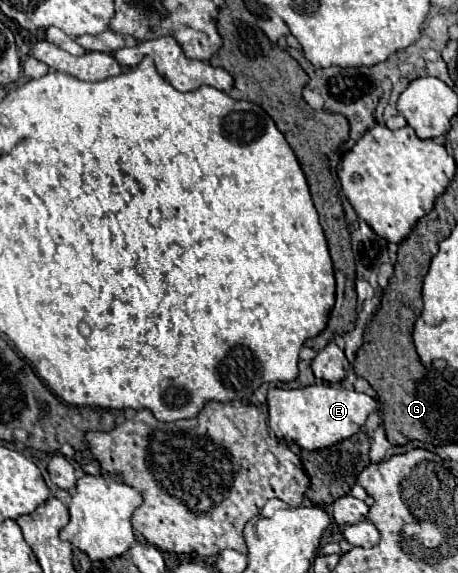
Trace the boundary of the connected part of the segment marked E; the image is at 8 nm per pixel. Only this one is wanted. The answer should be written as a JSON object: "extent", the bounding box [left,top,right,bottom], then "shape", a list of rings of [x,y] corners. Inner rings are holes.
{"extent":[267,386,377,450],"shape":[[[305,386],[297,390],[271,388],[267,394],[268,425],[279,440],[295,442],[303,450],[321,450],[333,446],[345,438],[351,438],[361,430],[367,416],[377,410],[377,402],[355,390],[333,386]]]}

